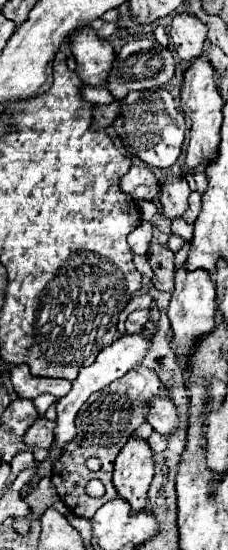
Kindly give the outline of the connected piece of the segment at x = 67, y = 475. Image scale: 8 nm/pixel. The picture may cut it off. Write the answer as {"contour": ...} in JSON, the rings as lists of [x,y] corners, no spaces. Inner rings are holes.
{"contour":[[[137,365],[135,369],[125,373],[121,379],[117,379],[111,385],[107,385],[105,389],[93,393],[85,401],[85,405],[83,405],[83,409],[79,411],[79,417],[77,417],[79,435],[65,445],[59,461],[55,463],[53,475],[51,475],[51,481],[57,489],[61,501],[71,509],[71,513],[85,517],[85,519],[91,519],[103,503],[119,497],[115,493],[115,487],[113,487],[113,461],[115,461],[119,449],[131,437],[131,433],[141,423],[145,423],[147,413],[149,413],[149,403],[151,403],[153,397],[169,397],[169,389],[165,385],[161,385],[161,381],[159,381],[159,377],[153,369],[149,369],[145,365]],[[89,457],[97,457],[101,461],[101,469],[97,473],[87,469],[85,463],[87,463]],[[91,479],[103,481],[103,485],[105,485],[103,497],[93,499],[85,493],[85,487]]]}

